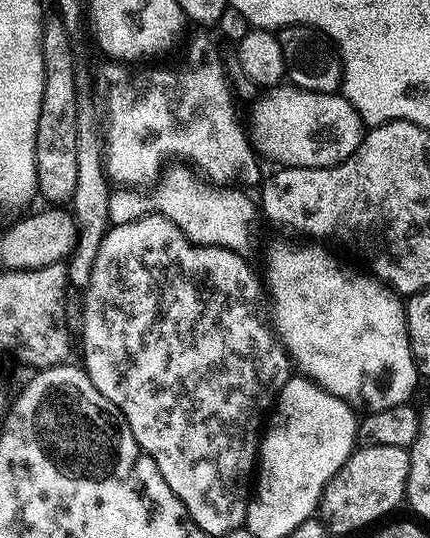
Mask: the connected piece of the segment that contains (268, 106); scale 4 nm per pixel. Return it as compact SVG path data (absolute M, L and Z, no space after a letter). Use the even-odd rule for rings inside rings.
M276 86L263 96L255 106L253 126L258 140L268 144L276 165L331 168L359 149L365 125L348 97L334 92L307 92L294 86Z

